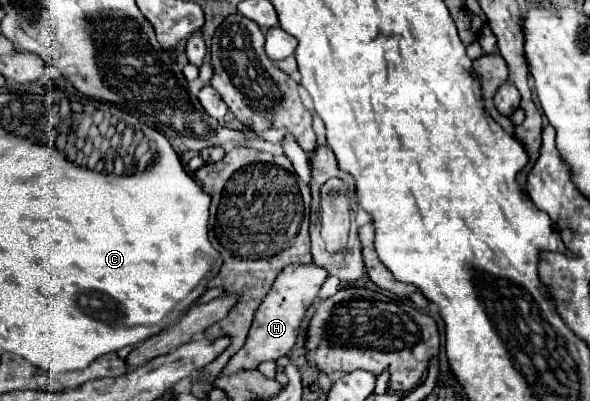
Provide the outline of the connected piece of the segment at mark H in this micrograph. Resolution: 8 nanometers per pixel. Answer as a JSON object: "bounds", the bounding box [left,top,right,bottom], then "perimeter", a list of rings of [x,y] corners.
{"bounds":[221,264,327,376],"perimeter":[[[293,264],[285,268],[285,272],[277,276],[273,288],[269,290],[269,296],[257,310],[245,346],[229,360],[229,364],[221,370],[221,374],[233,376],[243,370],[255,370],[265,360],[279,360],[281,356],[285,356],[295,346],[303,316],[311,306],[311,302],[315,300],[317,292],[321,290],[325,278],[327,278],[325,268],[317,268],[315,264]]]}

